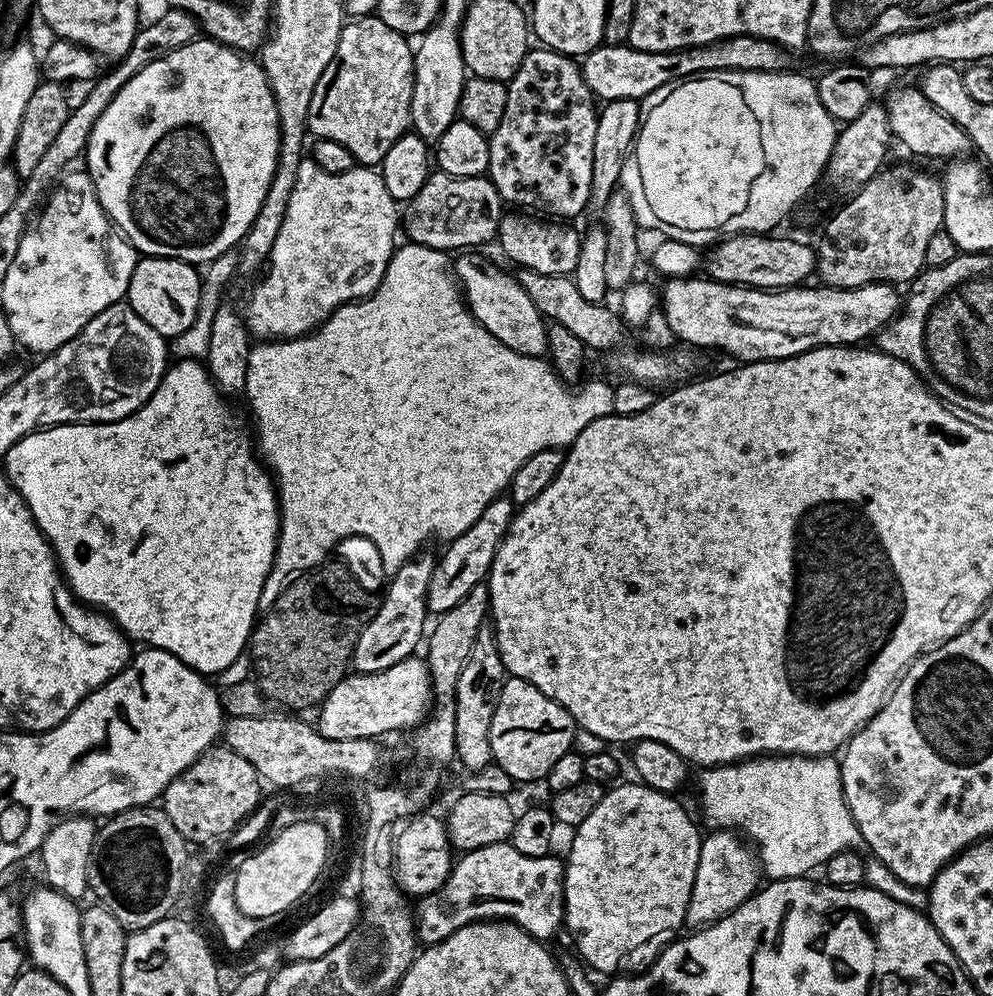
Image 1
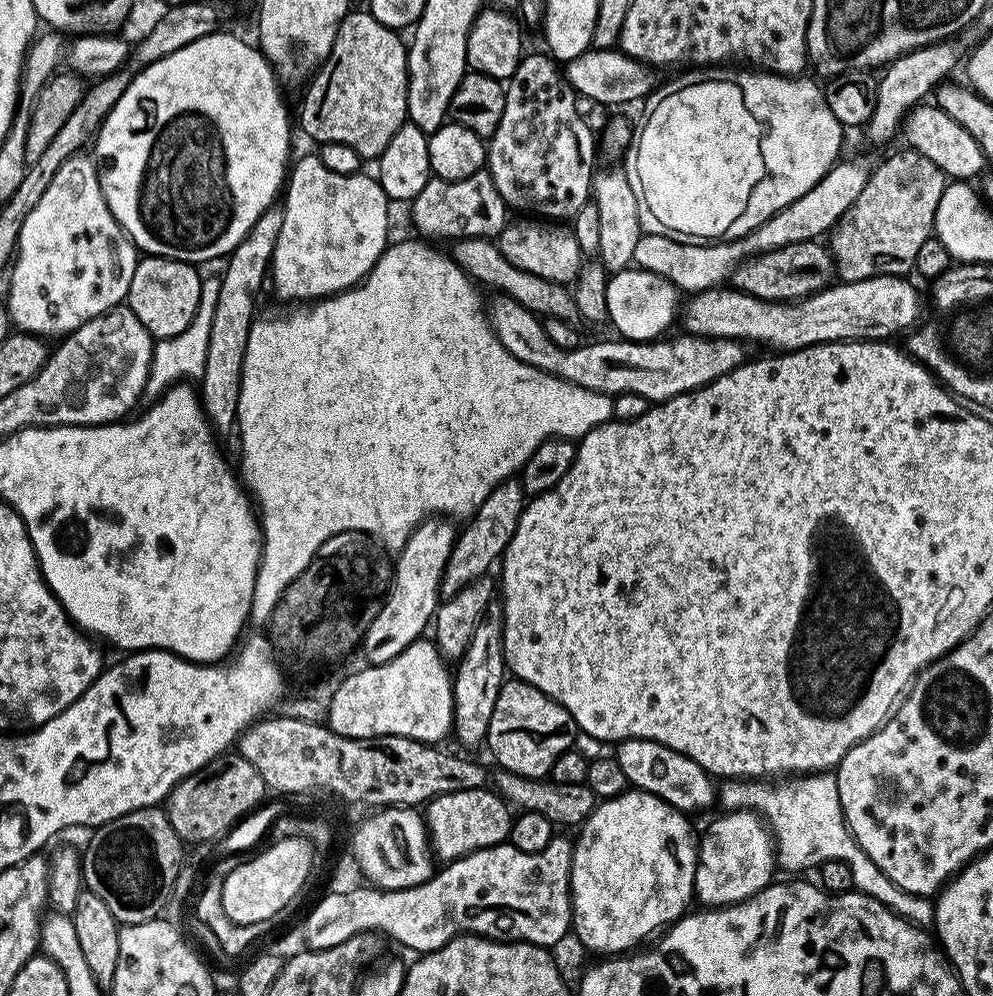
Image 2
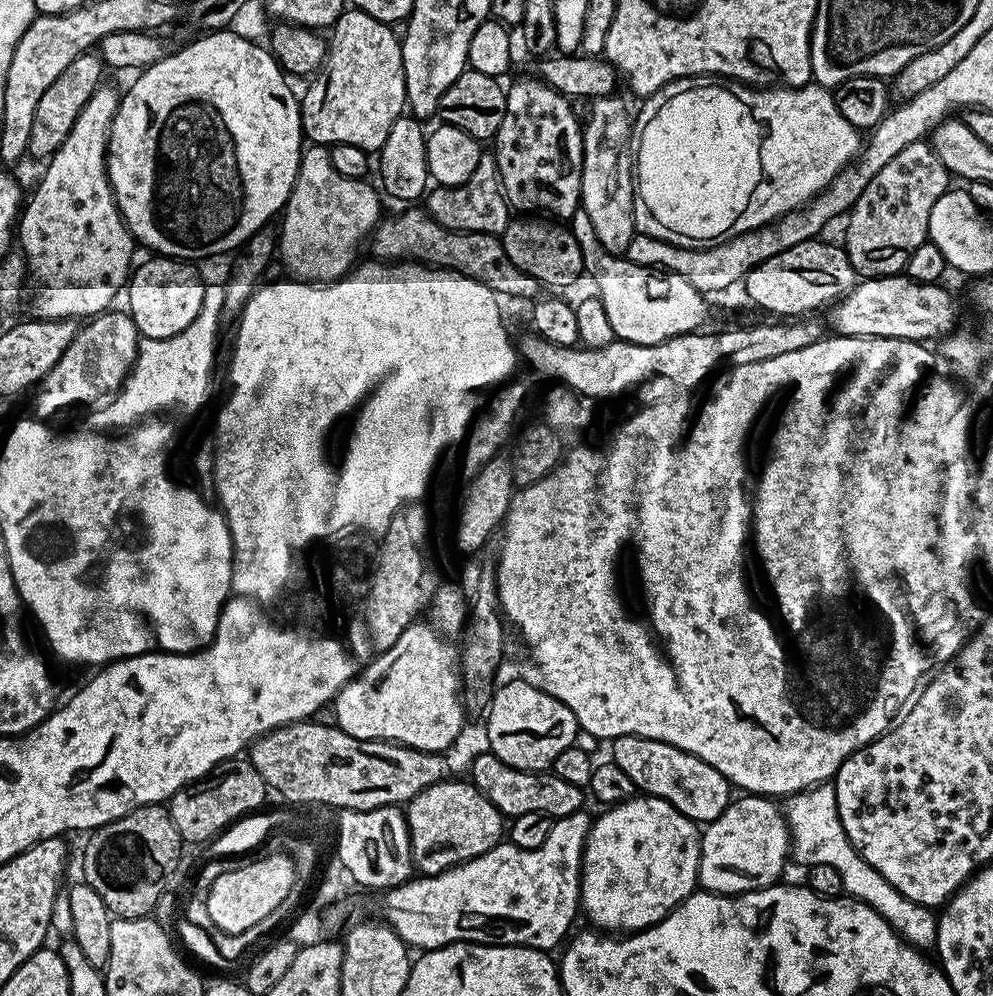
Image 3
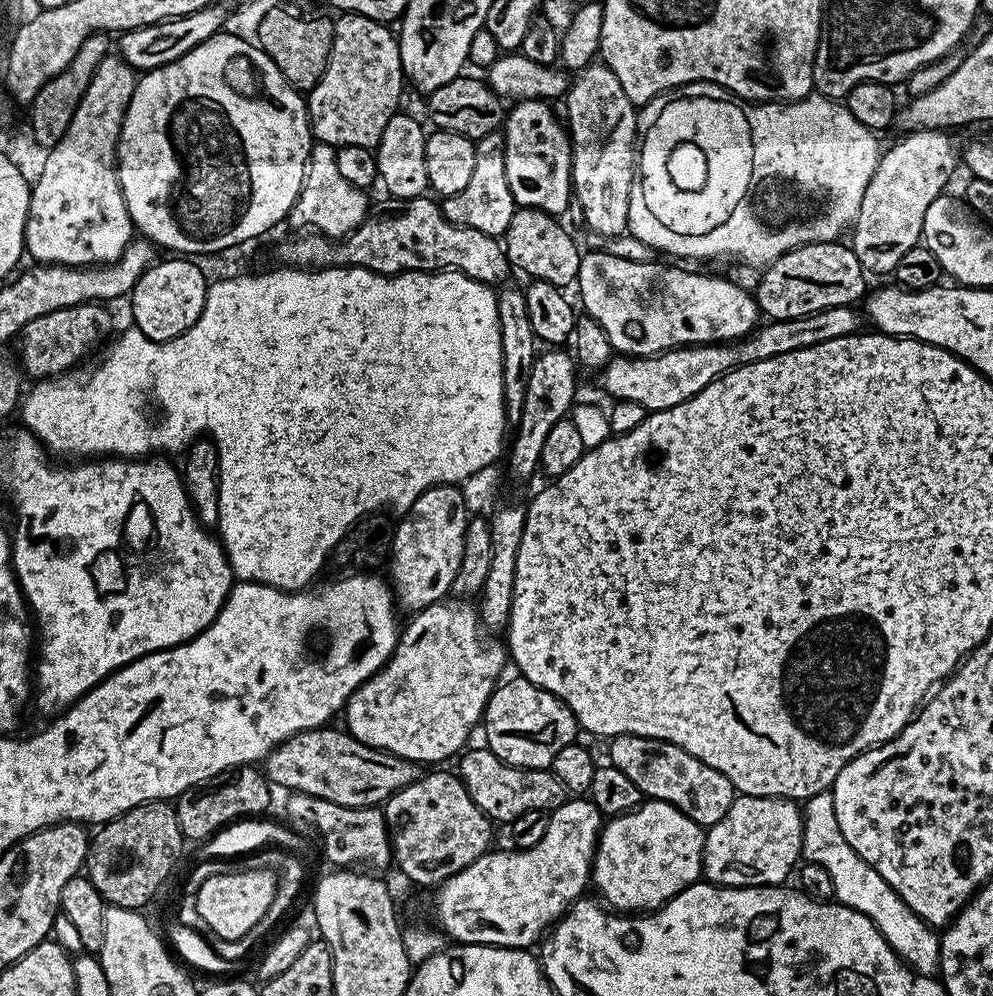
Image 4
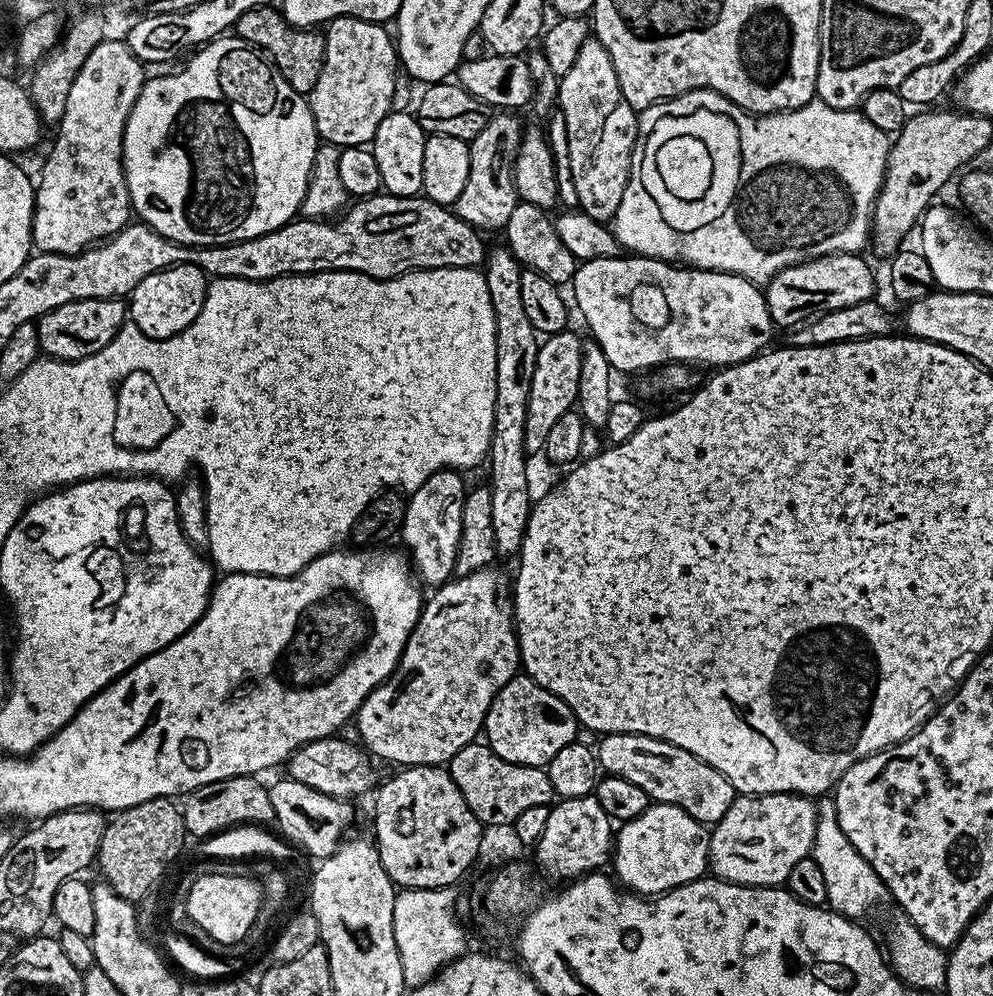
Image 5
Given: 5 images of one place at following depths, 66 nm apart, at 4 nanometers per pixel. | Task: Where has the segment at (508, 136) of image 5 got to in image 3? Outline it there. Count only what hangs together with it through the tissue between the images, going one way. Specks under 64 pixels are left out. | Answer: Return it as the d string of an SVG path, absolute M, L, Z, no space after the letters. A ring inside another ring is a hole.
M492 154L481 155L474 174L470 174L466 183L456 188L433 187L427 193L427 200L426 210L439 224L450 230L485 232L491 236L500 236L510 221L510 205L504 198L504 189L500 186L500 171L496 169L496 158Z

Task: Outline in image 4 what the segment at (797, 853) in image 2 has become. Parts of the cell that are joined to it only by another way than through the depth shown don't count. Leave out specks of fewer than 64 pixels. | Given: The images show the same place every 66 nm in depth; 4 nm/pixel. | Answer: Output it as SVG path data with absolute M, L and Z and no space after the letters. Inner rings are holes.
M831 791L814 794L803 805L804 837L800 847L803 859L809 864L817 864L830 874L830 882L834 882L834 900L837 904L844 904L847 908L858 910L878 926L882 938L898 954L913 973L922 976L936 976L940 970L940 937L941 933L932 925L926 923L906 902L902 902L900 895L893 890L864 859L857 854L842 838L842 830L838 830L838 814L834 814L834 798Z

